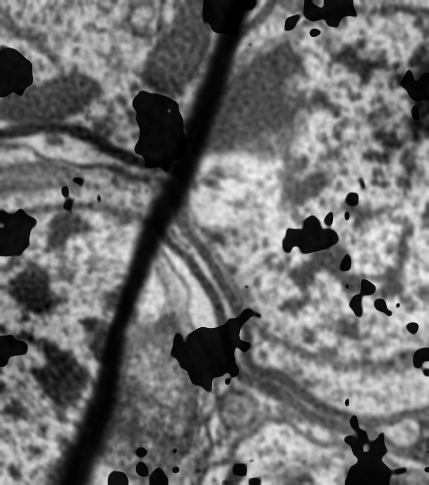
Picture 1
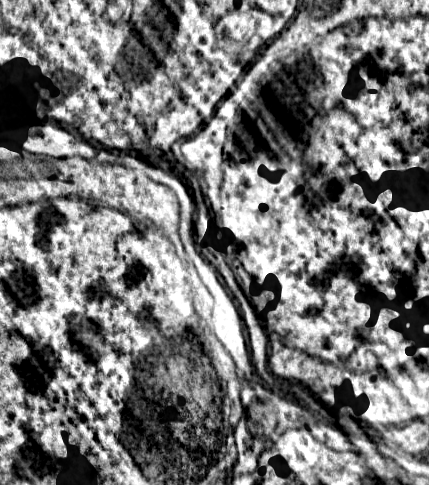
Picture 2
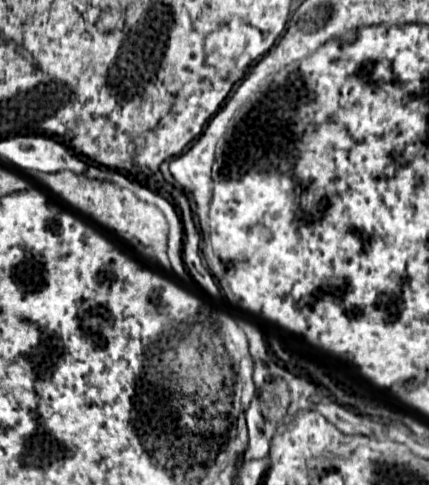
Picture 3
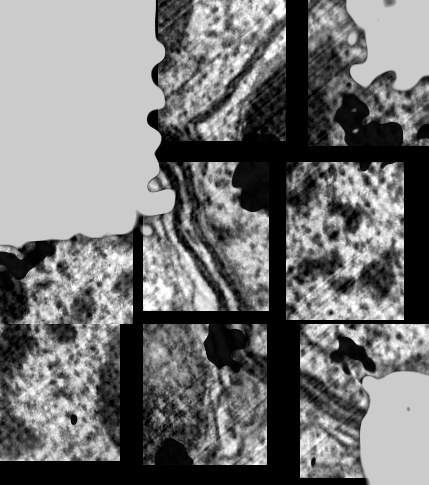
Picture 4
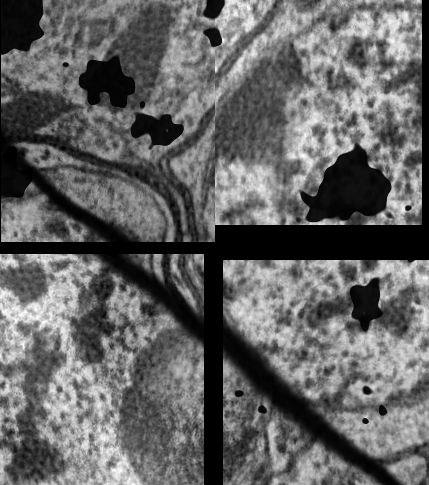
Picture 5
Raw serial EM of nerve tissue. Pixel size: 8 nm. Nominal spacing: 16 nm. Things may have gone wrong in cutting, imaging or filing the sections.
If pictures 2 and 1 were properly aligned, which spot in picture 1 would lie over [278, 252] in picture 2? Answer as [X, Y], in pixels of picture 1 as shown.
[259, 245]

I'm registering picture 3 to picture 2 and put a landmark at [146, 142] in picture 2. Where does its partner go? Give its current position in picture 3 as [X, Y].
[135, 160]

